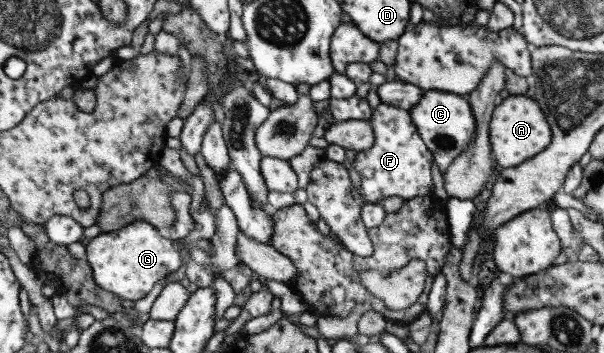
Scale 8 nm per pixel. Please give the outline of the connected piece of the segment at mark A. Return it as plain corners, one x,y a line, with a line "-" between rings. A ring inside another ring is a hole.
524,95
498,100
489,123
489,143
495,162
502,168
516,167
541,152
551,141
549,125
537,103

